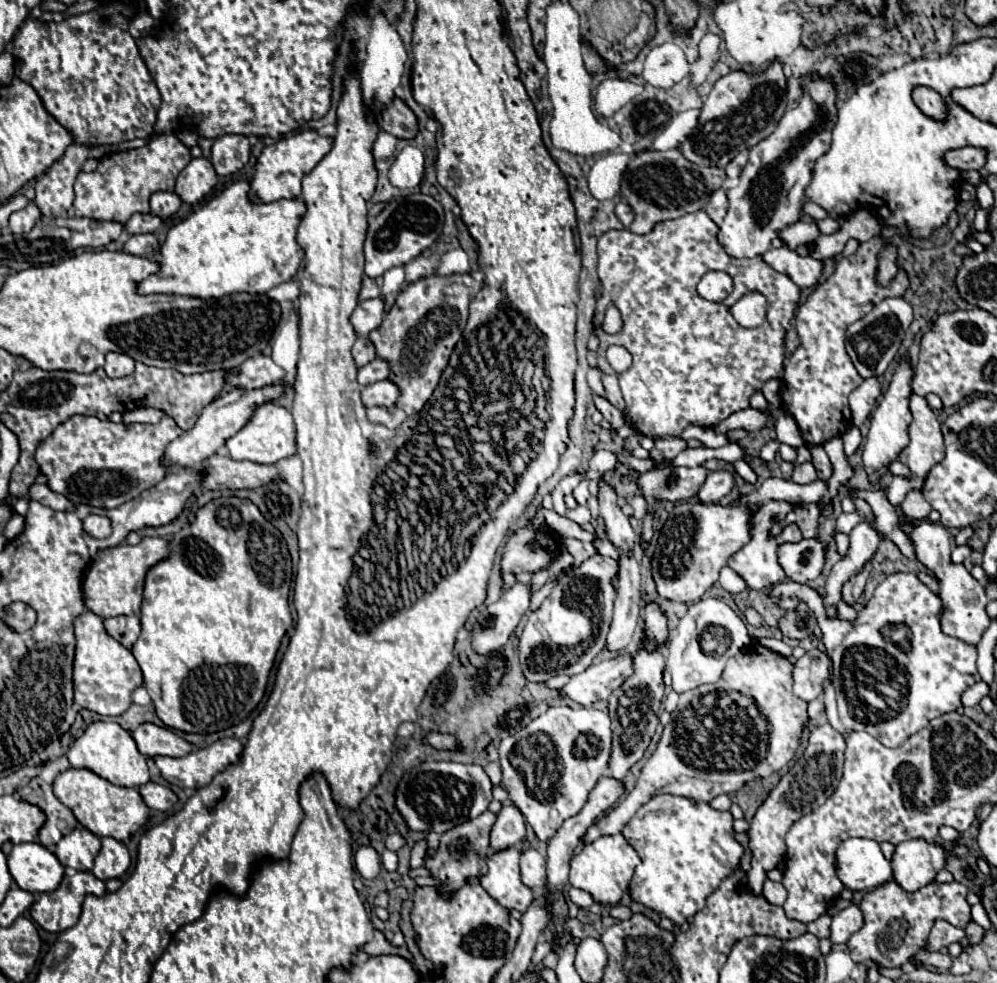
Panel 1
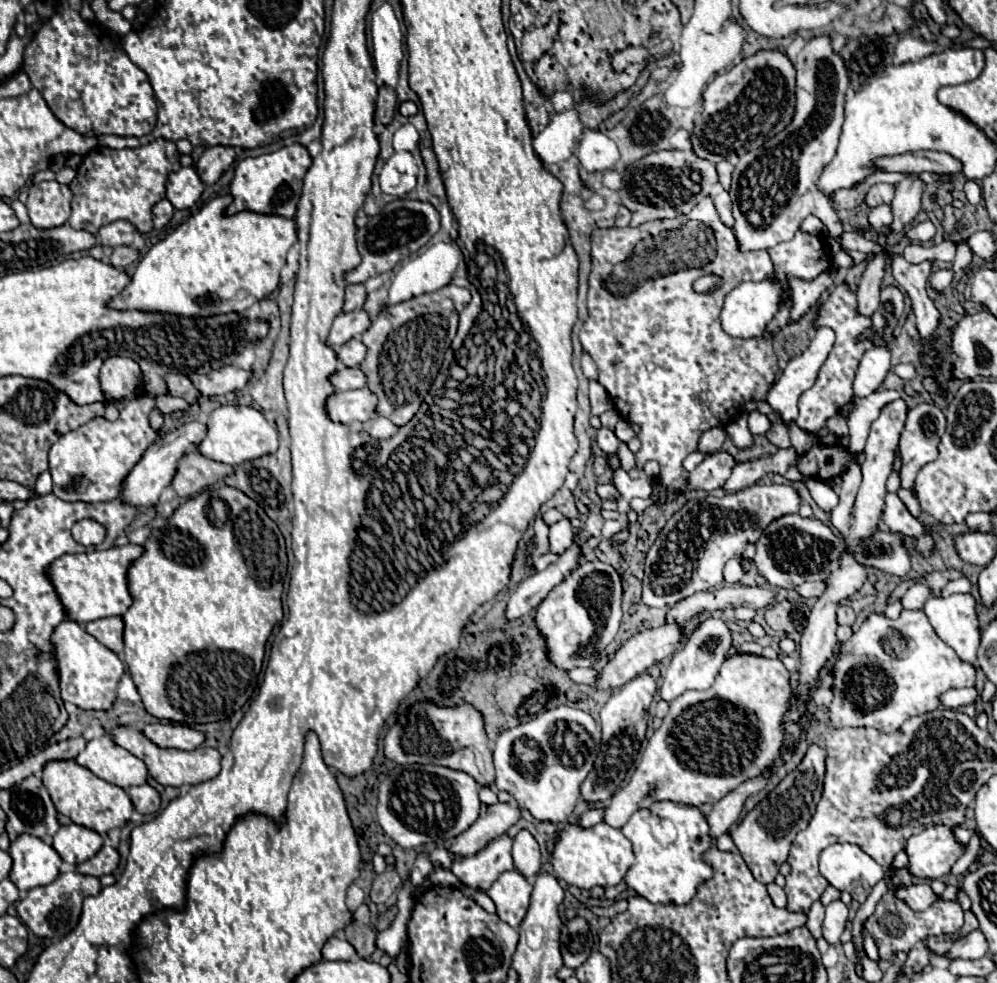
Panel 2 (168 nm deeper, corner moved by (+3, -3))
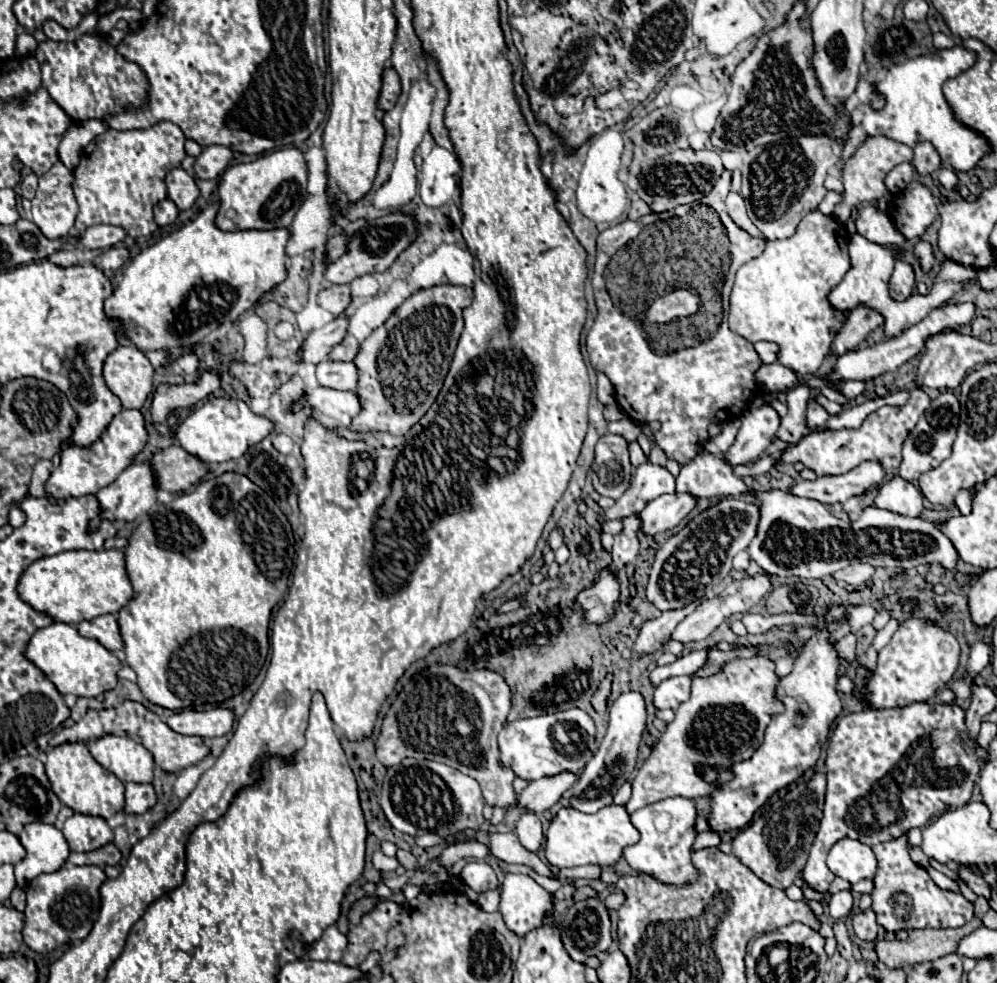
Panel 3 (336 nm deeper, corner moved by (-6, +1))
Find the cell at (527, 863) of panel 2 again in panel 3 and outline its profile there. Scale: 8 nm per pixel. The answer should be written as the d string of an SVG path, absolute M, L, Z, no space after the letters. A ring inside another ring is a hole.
M524 812L520 816L520 820L516 824L516 836L518 836L520 844L534 854L542 848L542 844L544 844L542 824L534 812Z

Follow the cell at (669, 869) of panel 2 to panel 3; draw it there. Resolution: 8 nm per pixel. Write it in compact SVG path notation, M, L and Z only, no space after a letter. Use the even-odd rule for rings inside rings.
M666 798L632 814L632 824L640 832L640 840L634 846L624 848L624 858L638 874L654 876L662 884L674 884L678 888L694 884L698 870L692 864L692 844L696 838L696 806L690 798Z

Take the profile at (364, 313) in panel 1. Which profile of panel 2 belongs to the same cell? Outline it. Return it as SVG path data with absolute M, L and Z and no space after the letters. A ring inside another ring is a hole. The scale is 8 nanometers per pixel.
M365 310L341 312L341 314L333 320L333 326L331 326L329 336L327 336L327 346L335 348L335 346L345 344L345 342L351 340L353 336L363 334L363 332L369 328L369 324L371 324L371 320L369 320L369 314L367 314Z

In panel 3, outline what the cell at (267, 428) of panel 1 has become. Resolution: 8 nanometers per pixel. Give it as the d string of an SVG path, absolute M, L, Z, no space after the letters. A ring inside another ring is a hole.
M210 398L180 422L176 440L186 452L198 456L208 464L214 464L244 456L246 448L262 442L272 430L274 424L268 418L254 414L246 402L234 398Z

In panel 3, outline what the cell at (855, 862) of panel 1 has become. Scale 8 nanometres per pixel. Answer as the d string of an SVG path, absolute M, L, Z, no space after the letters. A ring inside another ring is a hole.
M842 838L828 852L828 868L838 878L848 880L850 884L856 884L864 878L874 880L876 856L870 846L866 846L858 840Z

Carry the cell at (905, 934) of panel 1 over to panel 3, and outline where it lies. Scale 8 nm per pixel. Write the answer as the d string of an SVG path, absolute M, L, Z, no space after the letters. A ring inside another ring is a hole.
M906 836L878 844L872 850L878 858L872 910L876 912L878 924L884 926L886 932L896 934L900 930L916 928L960 928L962 924L972 920L972 904L960 892L938 888L928 872L910 860Z

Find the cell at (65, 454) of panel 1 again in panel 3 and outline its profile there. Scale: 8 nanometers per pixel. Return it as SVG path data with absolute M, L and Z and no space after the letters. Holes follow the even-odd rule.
M122 410L108 424L106 432L102 432L102 436L94 444L90 444L90 448L78 448L70 444L62 450L60 466L48 478L46 492L54 498L78 498L86 494L96 494L98 490L106 488L106 484L112 484L118 478L118 474L134 462L134 458L138 456L138 452L142 452L146 442L148 432L142 410Z

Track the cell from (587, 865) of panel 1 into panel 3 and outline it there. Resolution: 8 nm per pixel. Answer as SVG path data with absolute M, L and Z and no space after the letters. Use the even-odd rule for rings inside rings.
M606 806L596 814L584 814L574 808L560 808L546 832L546 858L556 868L578 868L586 864L616 866L626 846L638 842L638 830L632 826L626 808Z

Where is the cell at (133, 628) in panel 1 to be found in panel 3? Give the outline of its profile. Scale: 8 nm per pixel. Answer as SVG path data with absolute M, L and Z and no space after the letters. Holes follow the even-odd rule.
M106 614L106 616L98 616L90 622L80 622L78 624L78 632L86 638L94 638L100 644L104 644L108 650L122 650L124 642L122 642L122 634L120 634L120 626L116 616Z

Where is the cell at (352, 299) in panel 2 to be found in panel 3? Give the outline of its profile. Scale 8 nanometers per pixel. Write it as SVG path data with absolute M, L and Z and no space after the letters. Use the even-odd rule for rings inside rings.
M332 284L322 288L318 294L318 304L332 314L342 314L350 306L350 302L352 294L348 284Z

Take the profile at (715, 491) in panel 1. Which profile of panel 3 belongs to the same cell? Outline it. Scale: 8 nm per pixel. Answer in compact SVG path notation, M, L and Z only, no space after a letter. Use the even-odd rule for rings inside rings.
M912 388L910 398L904 406L878 408L864 420L864 424L858 430L822 430L822 432L812 432L804 436L796 444L788 444L780 452L778 464L802 462L806 468L814 470L818 476L846 474L866 460L878 460L886 470L898 468L902 462L902 444L928 406L930 406L930 398L920 388Z

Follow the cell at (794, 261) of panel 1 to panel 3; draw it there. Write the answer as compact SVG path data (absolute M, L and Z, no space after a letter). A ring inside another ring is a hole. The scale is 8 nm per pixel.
M756 342L754 344L756 352L760 354L764 364L772 364L778 360L778 344L770 344L770 342Z

